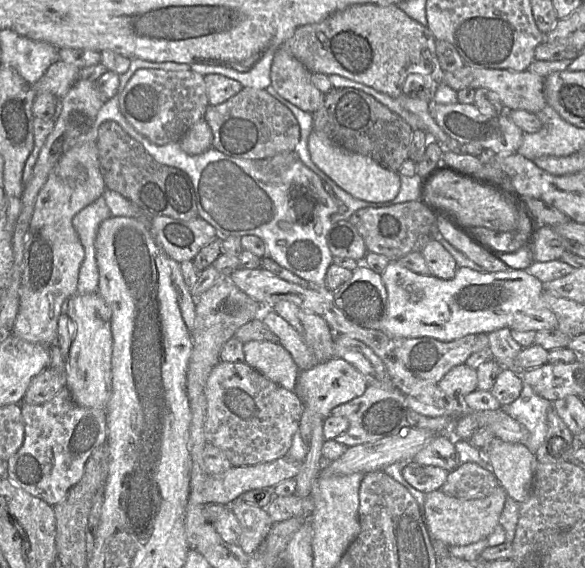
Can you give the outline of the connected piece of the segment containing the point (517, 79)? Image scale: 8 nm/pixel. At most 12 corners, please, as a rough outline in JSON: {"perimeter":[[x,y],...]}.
{"perimeter":[[463,66],[444,72],[454,91],[485,88],[506,110],[536,114],[546,105],[544,77]]}

